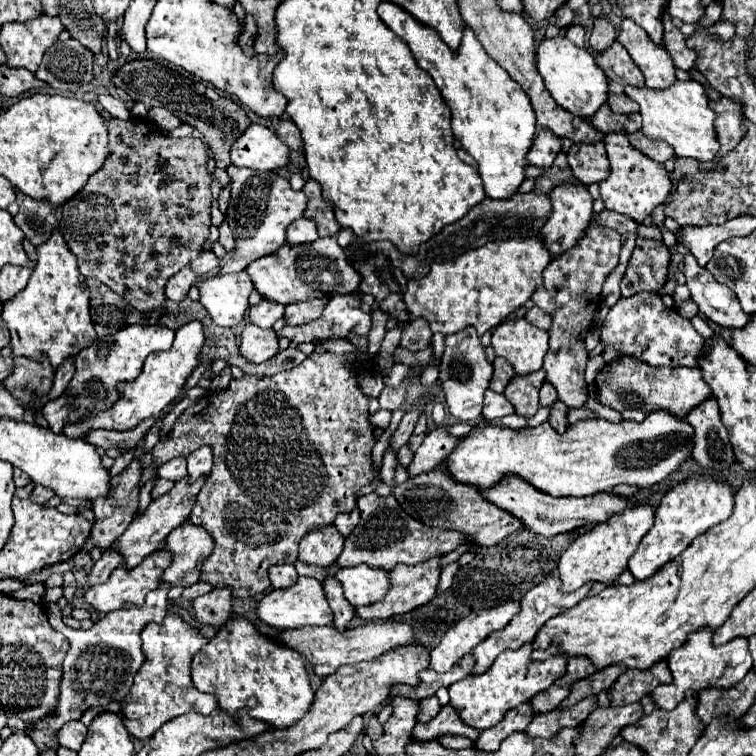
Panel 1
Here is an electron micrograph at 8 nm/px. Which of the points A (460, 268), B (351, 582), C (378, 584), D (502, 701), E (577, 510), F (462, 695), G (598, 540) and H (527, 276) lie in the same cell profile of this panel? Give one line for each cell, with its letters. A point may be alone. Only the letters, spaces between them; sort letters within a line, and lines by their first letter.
A H
B C
D F
E
G

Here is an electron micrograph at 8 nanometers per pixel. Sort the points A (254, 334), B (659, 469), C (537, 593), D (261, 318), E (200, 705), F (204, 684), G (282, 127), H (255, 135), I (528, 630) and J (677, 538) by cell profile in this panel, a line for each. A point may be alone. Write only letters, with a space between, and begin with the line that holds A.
A
B
C I
D
E
F
G
H
J

